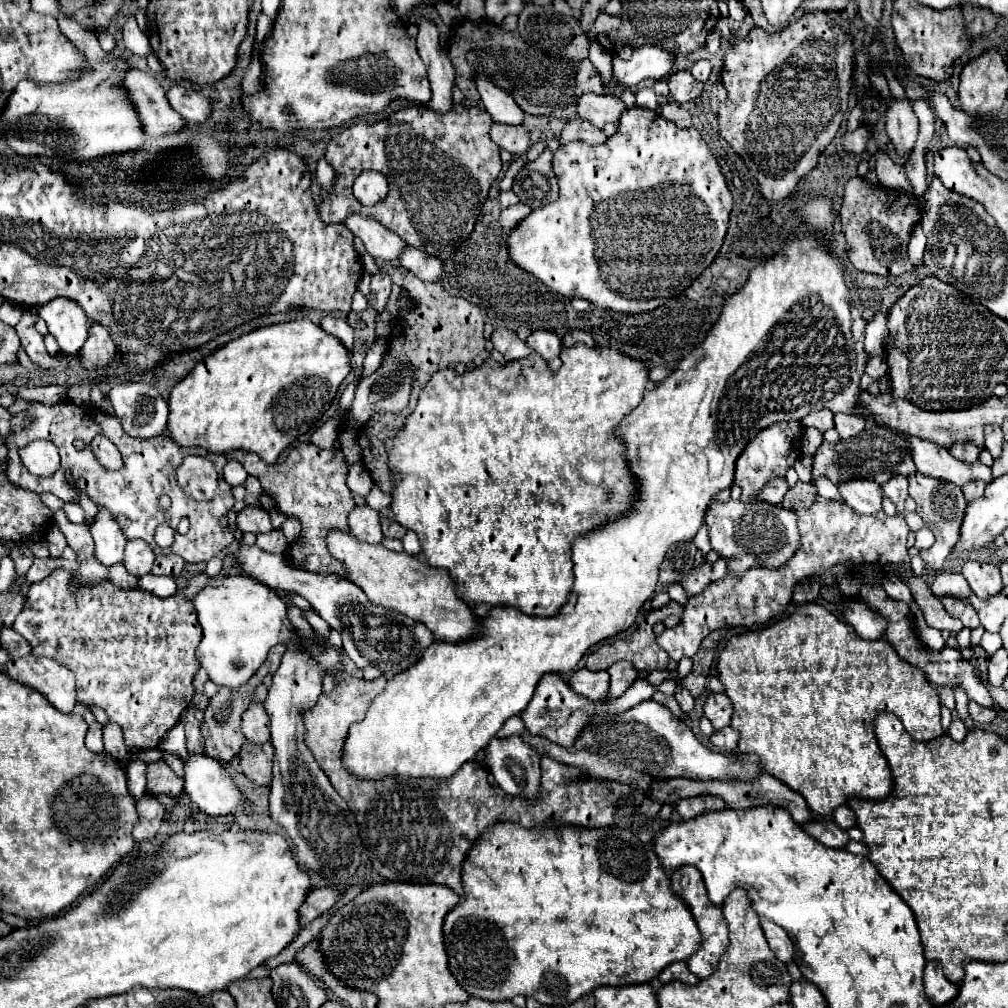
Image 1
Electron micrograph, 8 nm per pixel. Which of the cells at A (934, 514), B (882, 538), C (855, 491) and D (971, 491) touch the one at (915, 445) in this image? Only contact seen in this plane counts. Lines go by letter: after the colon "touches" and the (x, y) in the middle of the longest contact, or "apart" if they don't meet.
A: touches (939, 478)
B: apart
C: apart
D: touches (973, 480)

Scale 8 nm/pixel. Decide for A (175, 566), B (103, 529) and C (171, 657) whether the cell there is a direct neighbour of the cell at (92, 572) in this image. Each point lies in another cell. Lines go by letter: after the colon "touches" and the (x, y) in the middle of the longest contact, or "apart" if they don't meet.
A: apart
B: touches (101, 562)
C: touches (85, 584)

